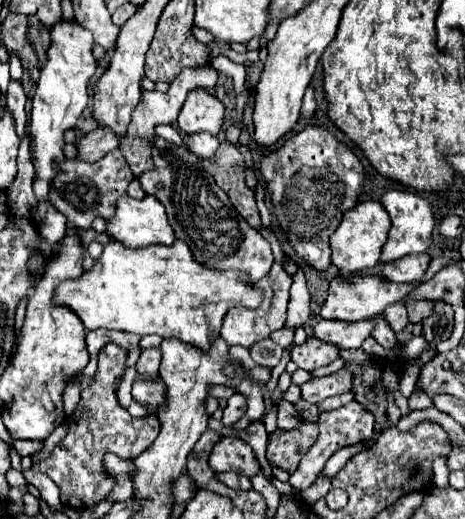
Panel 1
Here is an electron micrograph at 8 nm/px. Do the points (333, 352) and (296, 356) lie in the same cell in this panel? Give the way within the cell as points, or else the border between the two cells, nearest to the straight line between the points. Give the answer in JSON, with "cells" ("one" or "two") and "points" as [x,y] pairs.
{"cells":"one","points":[[316,355],[307,365]]}

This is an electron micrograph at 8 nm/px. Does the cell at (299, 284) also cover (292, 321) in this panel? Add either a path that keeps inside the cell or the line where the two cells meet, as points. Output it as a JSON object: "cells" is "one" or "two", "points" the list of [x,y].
{"cells":"one","points":[[299,303]]}

